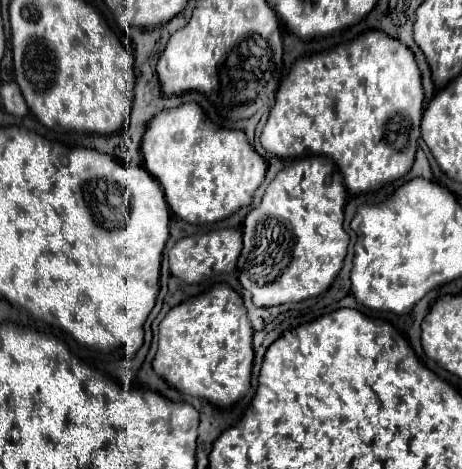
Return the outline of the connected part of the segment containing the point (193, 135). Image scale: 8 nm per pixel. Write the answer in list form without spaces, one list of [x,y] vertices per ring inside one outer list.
[[[185,102],[177,108],[159,112],[151,122],[141,140],[141,154],[145,168],[163,186],[169,208],[189,224],[209,224],[229,218],[239,208],[249,206],[255,190],[265,180],[267,162],[253,150],[241,130],[227,130],[215,126],[207,114],[195,102]]]

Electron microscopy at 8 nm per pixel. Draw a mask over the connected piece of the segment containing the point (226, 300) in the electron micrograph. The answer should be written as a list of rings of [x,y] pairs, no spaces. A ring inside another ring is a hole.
[[[227,284],[173,306],[159,324],[159,348],[153,370],[183,394],[231,406],[249,390],[253,368],[253,328],[243,298]]]

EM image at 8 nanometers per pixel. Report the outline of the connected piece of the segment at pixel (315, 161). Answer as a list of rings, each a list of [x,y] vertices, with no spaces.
[[[309,156],[291,162],[267,186],[261,204],[243,220],[239,280],[253,294],[255,306],[299,302],[325,292],[343,268],[349,234],[343,230],[345,184],[327,158]]]

